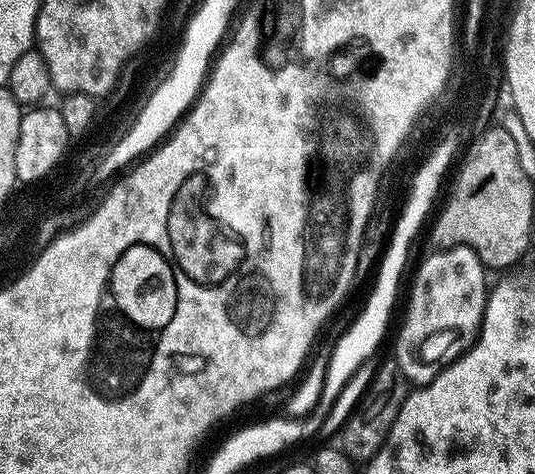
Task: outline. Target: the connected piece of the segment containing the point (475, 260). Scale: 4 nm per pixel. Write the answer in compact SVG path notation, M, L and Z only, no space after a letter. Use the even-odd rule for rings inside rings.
M469 247L434 250L417 267L409 308L397 331L395 358L405 378L413 385L430 383L447 365L451 365L473 346L481 318L485 316L485 274L487 268Z

